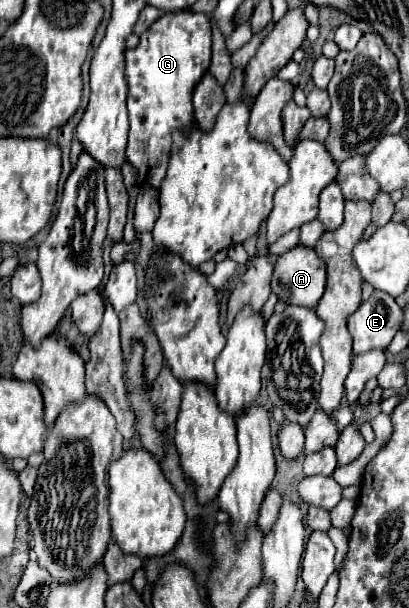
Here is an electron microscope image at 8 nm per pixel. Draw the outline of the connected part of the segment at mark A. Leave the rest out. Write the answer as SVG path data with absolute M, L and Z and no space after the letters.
M296 245L278 257L276 269L272 275L272 291L278 295L282 303L304 305L304 307L314 309L324 295L324 285L326 285L326 265L312 247Z

